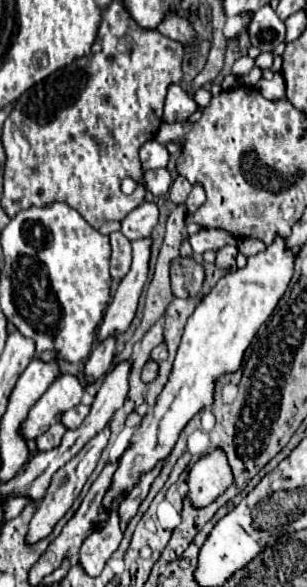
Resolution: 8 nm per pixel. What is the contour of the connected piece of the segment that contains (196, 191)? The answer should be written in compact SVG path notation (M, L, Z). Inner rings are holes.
M194 184L194 186L192 186L192 192L190 192L188 200L186 200L188 214L192 216L192 214L194 214L194 212L204 204L204 200L206 200L206 194L202 192L202 186L200 186L200 184Z

